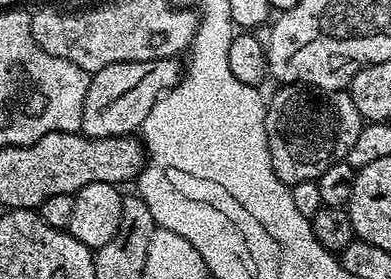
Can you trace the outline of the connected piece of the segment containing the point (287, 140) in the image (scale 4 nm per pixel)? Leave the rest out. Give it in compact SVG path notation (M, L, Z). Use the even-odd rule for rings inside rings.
M283 85L269 97L266 107L265 131L273 171L277 179L281 179L288 187L306 181L318 181L322 173L333 167L333 163L345 161L349 155L349 147L353 147L365 124L357 107L353 107L353 99L347 89L313 89L306 85Z

